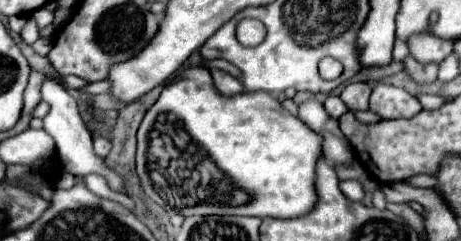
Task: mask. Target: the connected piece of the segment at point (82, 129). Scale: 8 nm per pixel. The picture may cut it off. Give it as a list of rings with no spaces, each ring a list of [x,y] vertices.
[[[45,80],[43,86],[41,86],[41,96],[51,106],[49,114],[43,118],[43,130],[55,140],[57,154],[59,154],[59,160],[61,160],[63,170],[69,172],[69,174],[73,174],[73,176],[77,176],[77,174],[81,174],[81,176],[99,174],[99,176],[103,176],[107,180],[107,186],[113,192],[125,194],[125,182],[121,182],[121,176],[119,174],[113,174],[113,170],[109,170],[109,166],[105,166],[105,158],[99,158],[93,152],[93,142],[91,142],[93,136],[91,136],[89,128],[85,126],[85,122],[79,116],[75,98],[65,90],[65,86],[59,80]]]

